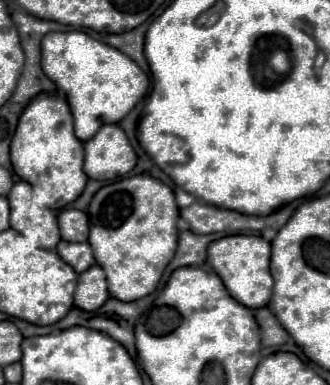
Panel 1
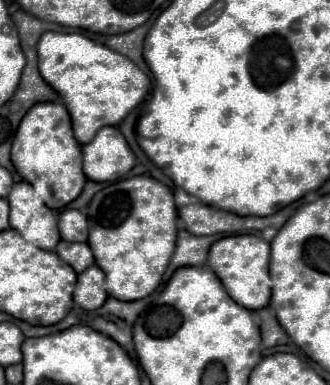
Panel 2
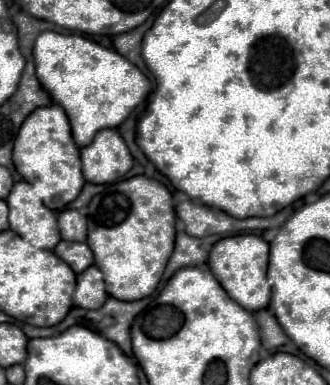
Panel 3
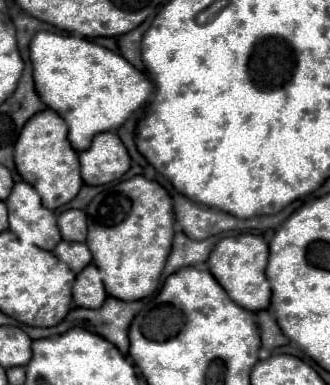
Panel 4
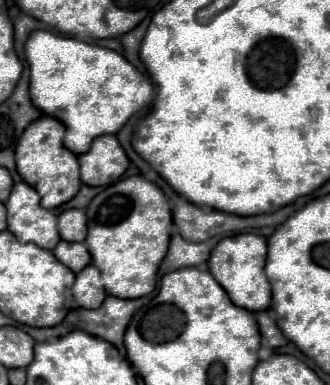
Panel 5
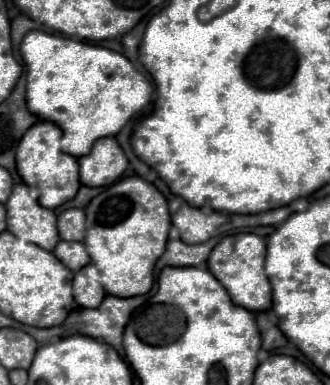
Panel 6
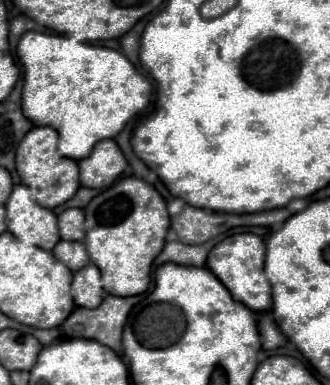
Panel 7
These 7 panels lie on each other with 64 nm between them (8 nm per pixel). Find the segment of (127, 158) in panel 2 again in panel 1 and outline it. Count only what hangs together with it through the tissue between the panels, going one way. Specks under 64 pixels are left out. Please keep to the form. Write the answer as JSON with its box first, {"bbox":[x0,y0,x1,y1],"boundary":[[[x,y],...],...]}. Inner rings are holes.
{"bbox":[84,124,136,180],"boundary":[[[118,124],[100,128],[84,150],[84,172],[92,180],[118,180],[136,166],[136,152]]]}

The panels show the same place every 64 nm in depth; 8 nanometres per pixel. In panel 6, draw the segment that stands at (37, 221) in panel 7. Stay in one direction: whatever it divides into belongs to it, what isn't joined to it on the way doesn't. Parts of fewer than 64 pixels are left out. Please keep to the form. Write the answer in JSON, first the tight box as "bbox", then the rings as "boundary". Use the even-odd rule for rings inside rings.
{"bbox":[6,184,58,250],"boundary":[[[16,184],[6,206],[7,230],[16,238],[52,250],[58,242],[56,214],[38,204],[38,196],[26,184]]]}

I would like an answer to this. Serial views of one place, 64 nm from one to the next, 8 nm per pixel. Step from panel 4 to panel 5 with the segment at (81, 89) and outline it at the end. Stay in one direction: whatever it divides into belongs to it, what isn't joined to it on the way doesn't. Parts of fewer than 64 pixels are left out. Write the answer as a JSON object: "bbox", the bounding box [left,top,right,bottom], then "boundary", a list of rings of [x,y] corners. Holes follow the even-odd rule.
{"bbox":[24,30,154,154],"boundary":[[[34,30],[24,44],[30,66],[30,98],[42,114],[66,126],[64,146],[74,154],[88,152],[94,138],[116,134],[126,120],[152,101],[154,86],[124,56],[48,30]]]}

